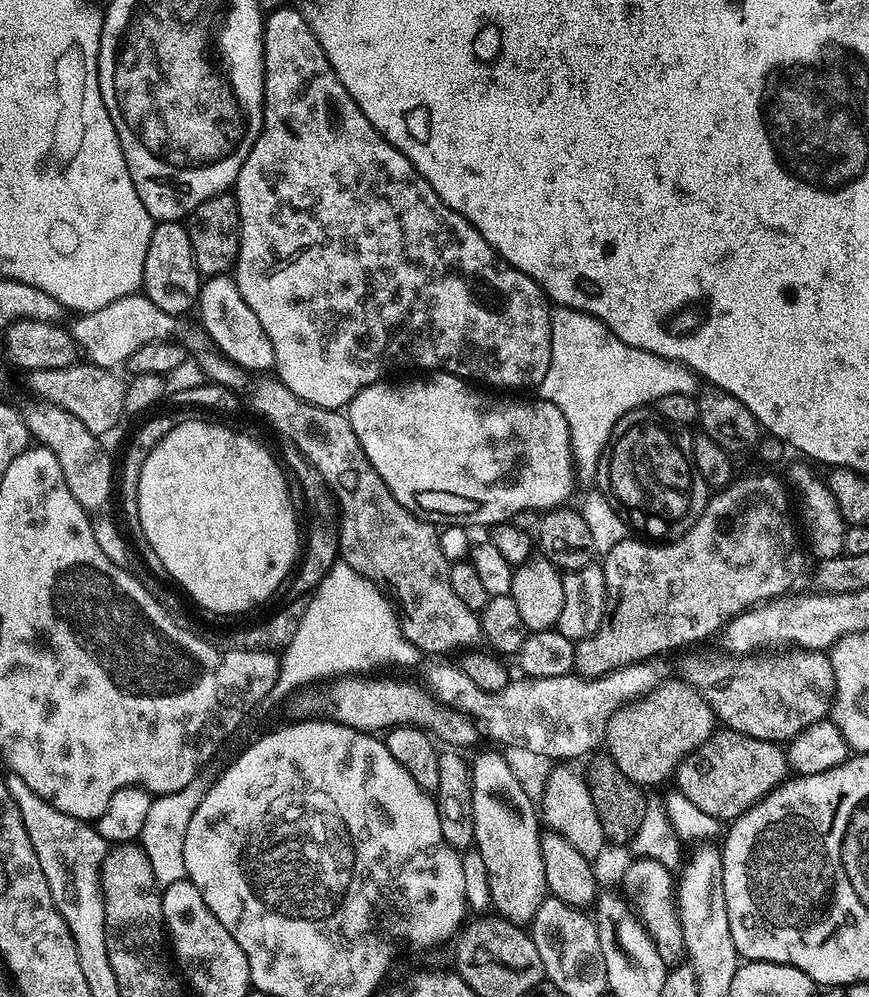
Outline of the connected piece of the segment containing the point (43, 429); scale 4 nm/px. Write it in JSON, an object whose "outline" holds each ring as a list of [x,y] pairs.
{"outline":[[[41,403],[36,407],[40,408],[32,408],[29,412],[23,413],[24,423],[28,425],[31,439],[39,447],[48,448],[54,454],[54,458],[58,458],[58,466],[62,466],[62,478],[66,478],[66,486],[70,486],[70,494],[74,494],[74,498],[84,507],[85,512],[95,514],[99,508],[106,507],[108,499],[111,496],[113,499],[114,496],[114,468],[112,472],[112,460],[108,457],[107,450],[100,445],[103,444],[101,437],[86,430],[86,426],[82,426],[82,422],[78,422],[78,418],[74,418],[74,414],[70,414],[58,406]]]}

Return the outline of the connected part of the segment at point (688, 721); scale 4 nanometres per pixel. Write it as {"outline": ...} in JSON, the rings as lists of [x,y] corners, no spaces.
{"outline":[[[687,679],[663,680],[654,690],[650,690],[637,700],[623,704],[610,718],[606,726],[603,747],[618,768],[639,786],[660,784],[663,780],[671,781],[675,770],[692,752],[698,750],[717,731],[718,721],[712,707],[704,700],[704,693]]]}

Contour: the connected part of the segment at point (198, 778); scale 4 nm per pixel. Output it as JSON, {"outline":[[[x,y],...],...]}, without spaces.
{"outline":[[[213,758],[200,769],[182,790],[174,790],[165,796],[157,795],[152,801],[146,822],[142,826],[142,834],[138,841],[141,851],[150,862],[150,870],[154,870],[157,885],[167,886],[185,879],[186,862],[184,861],[184,847],[186,846],[186,826],[190,826],[190,818],[194,818],[194,810],[202,806],[202,798],[212,789],[212,784],[220,777],[226,767],[225,761]]]}

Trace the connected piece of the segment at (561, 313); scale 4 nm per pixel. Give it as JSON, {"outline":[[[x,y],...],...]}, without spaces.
{"outline":[[[559,306],[551,309],[552,317],[552,349],[550,350],[550,370],[546,370],[546,378],[538,386],[541,400],[549,400],[558,410],[562,410],[562,418],[566,418],[566,426],[570,430],[570,446],[572,462],[575,465],[574,476],[577,481],[588,484],[597,479],[598,469],[602,464],[604,449],[608,439],[618,422],[630,410],[655,405],[657,400],[666,398],[666,394],[690,394],[696,396],[702,384],[696,373],[690,371],[685,364],[676,360],[667,360],[658,354],[650,354],[646,350],[638,350],[622,338],[618,338],[598,318],[588,312],[579,312],[573,308]]]}

